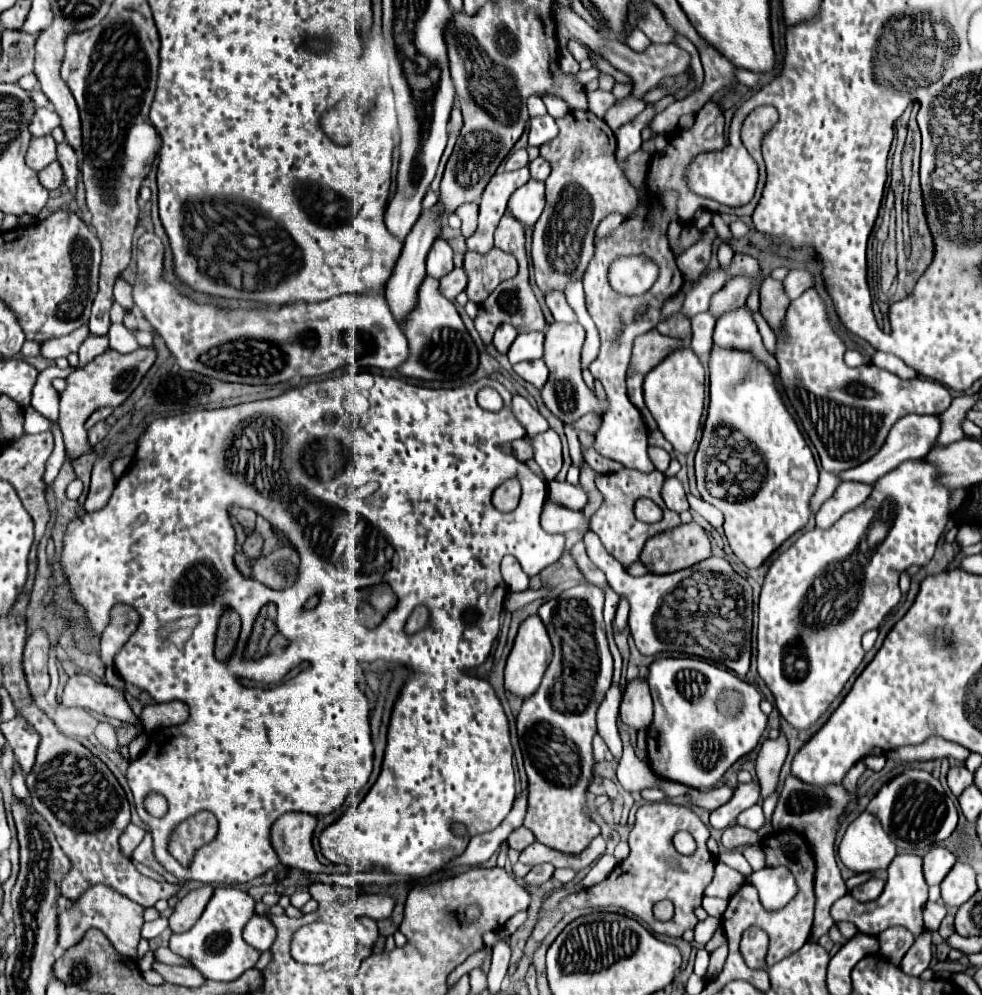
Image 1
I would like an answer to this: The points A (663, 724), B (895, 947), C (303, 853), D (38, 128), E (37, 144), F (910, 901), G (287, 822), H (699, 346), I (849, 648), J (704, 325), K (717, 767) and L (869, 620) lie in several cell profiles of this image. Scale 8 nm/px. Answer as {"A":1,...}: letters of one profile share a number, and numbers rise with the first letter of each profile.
{"A":1,"B":2,"C":3,"D":4,"E":5,"F":6,"G":3,"H":7,"I":8,"J":7,"K":1,"L":8}

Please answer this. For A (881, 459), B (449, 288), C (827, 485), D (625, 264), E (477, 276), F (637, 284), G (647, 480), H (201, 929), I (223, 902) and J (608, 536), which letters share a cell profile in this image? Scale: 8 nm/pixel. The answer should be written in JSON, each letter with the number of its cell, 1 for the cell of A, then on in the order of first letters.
{"A":1,"B":2,"C":3,"D":4,"E":5,"F":4,"G":6,"H":7,"I":7,"J":6}

